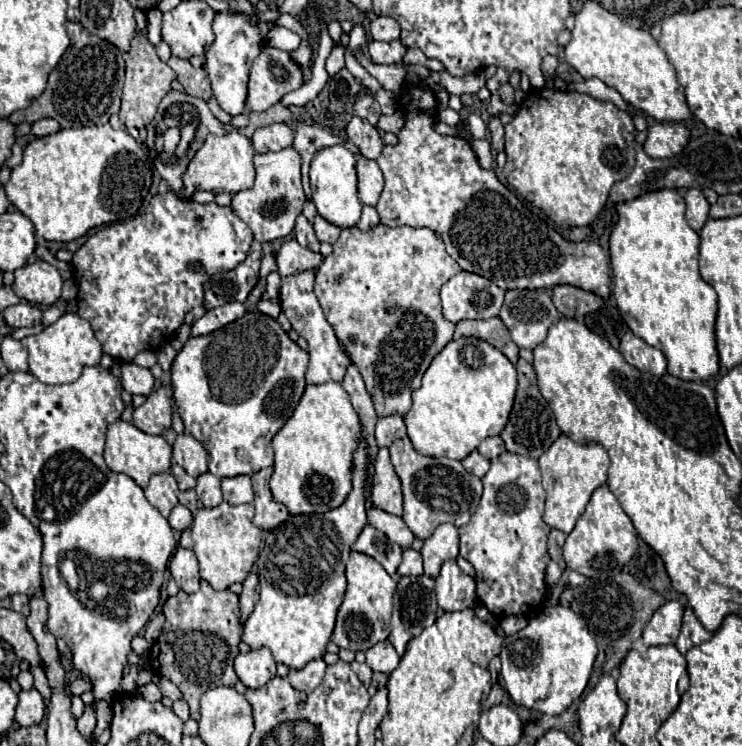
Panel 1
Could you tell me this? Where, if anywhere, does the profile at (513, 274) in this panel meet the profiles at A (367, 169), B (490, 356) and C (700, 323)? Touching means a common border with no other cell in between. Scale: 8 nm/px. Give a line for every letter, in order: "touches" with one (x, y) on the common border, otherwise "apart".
A: touches (383, 181)
B: apart
C: touches (611, 273)

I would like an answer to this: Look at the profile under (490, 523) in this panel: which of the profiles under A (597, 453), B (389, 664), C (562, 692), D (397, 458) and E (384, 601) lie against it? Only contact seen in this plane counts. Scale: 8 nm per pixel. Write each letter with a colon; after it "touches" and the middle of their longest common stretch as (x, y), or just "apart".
A: touches (545, 495)
B: apart
C: touches (535, 611)
D: touches (476, 506)
E: apart

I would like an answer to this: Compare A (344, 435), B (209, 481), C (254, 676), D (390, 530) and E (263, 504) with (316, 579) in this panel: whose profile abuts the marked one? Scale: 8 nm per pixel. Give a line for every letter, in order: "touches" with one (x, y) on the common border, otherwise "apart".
A: touches (348, 492)
B: apart
C: touches (268, 649)
D: touches (366, 514)
E: touches (278, 524)

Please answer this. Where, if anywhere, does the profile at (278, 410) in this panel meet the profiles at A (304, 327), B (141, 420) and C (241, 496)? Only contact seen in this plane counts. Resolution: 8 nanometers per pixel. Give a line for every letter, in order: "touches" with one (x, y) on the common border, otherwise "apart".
A: touches (306, 366)
B: touches (172, 397)
C: touches (236, 475)

